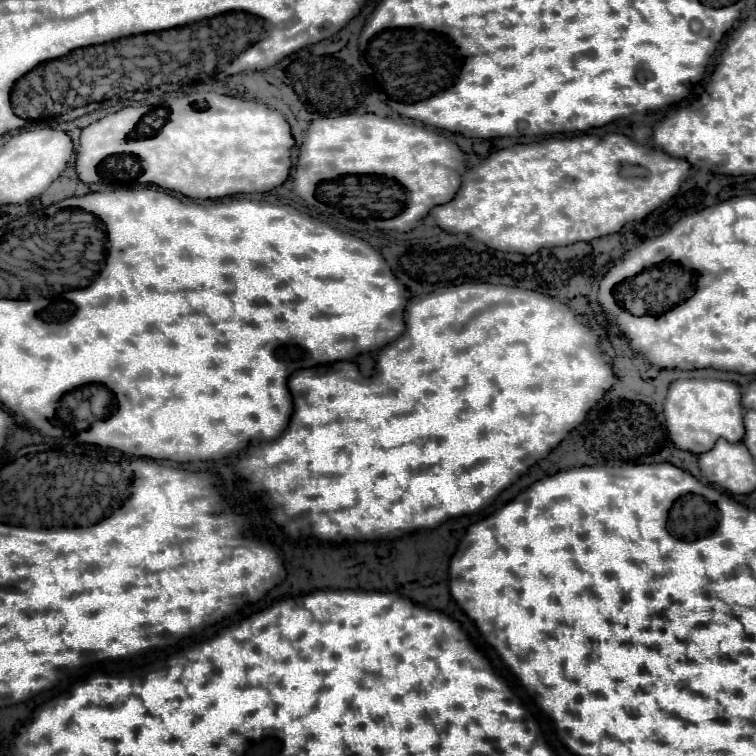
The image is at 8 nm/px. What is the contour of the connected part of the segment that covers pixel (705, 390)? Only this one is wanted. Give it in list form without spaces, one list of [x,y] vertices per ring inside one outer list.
[[[688,378],[674,380],[664,400],[664,418],[670,440],[676,448],[694,454],[708,452],[718,438],[740,442],[744,436],[742,424],[744,408],[740,404],[740,388],[734,382],[714,378]]]

